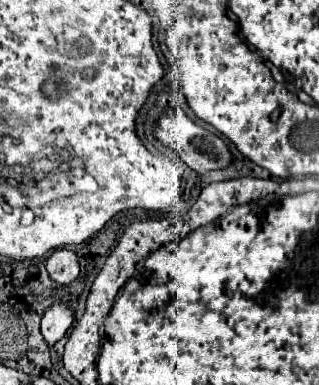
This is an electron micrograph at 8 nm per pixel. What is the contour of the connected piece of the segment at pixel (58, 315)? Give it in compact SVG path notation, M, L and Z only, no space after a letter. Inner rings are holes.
M67 302L51 306L41 320L41 334L47 346L51 348L55 342L59 342L71 324L73 324L73 308Z

